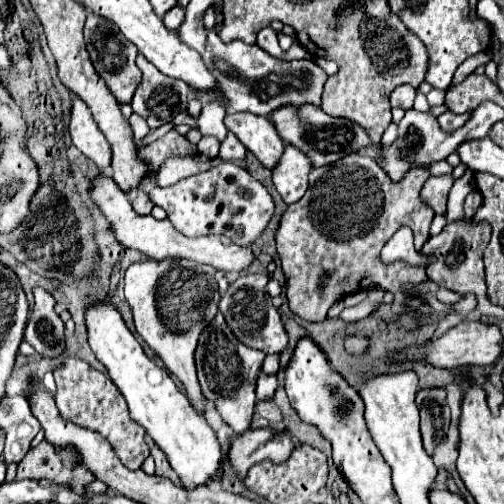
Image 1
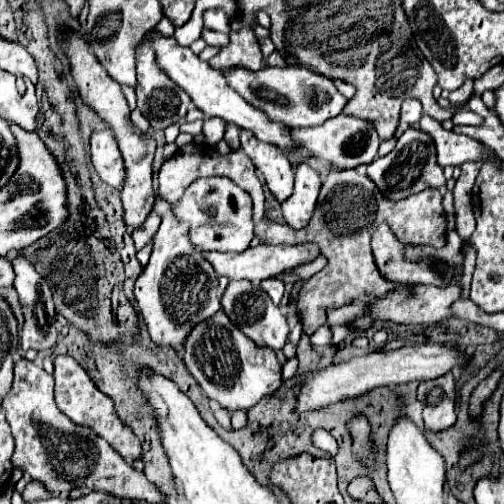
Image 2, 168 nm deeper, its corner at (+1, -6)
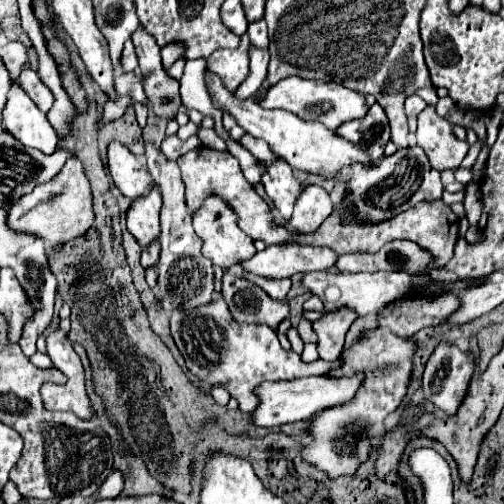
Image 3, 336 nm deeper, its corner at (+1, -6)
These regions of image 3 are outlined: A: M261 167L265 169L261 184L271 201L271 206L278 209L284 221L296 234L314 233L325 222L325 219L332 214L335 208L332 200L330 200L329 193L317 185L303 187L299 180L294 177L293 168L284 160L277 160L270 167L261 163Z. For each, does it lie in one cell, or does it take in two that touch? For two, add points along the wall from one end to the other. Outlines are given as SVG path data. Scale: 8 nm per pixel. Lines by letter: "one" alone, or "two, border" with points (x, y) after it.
A: two, border (303, 187), (294, 203), (288, 222)

